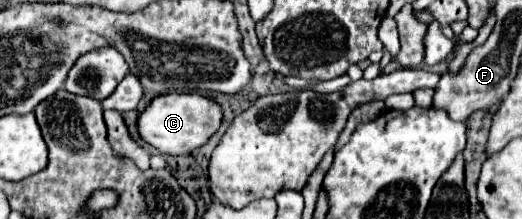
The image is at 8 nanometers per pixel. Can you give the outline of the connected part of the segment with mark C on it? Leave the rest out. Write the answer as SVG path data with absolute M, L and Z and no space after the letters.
M160 94L156 96L140 114L138 114L138 120L136 120L136 126L138 126L138 134L140 138L150 144L152 148L156 148L160 154L190 154L194 148L200 148L220 126L220 120L222 120L222 110L220 106L206 98L206 96L200 96L200 94Z

